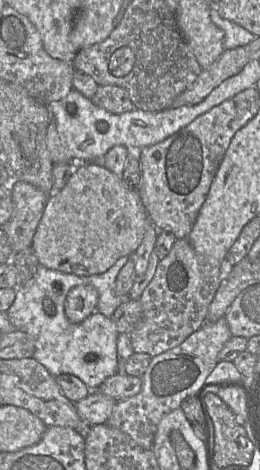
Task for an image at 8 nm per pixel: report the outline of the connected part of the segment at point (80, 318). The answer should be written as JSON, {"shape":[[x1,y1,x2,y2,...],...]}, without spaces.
{"shape":[[88,285,72,288,66,296,65,315,71,323,81,323,98,307,98,292]]}

